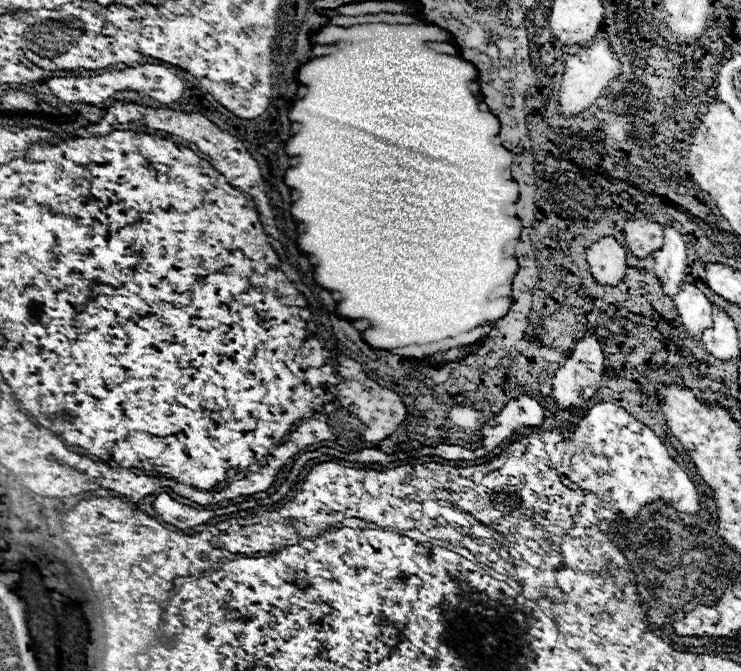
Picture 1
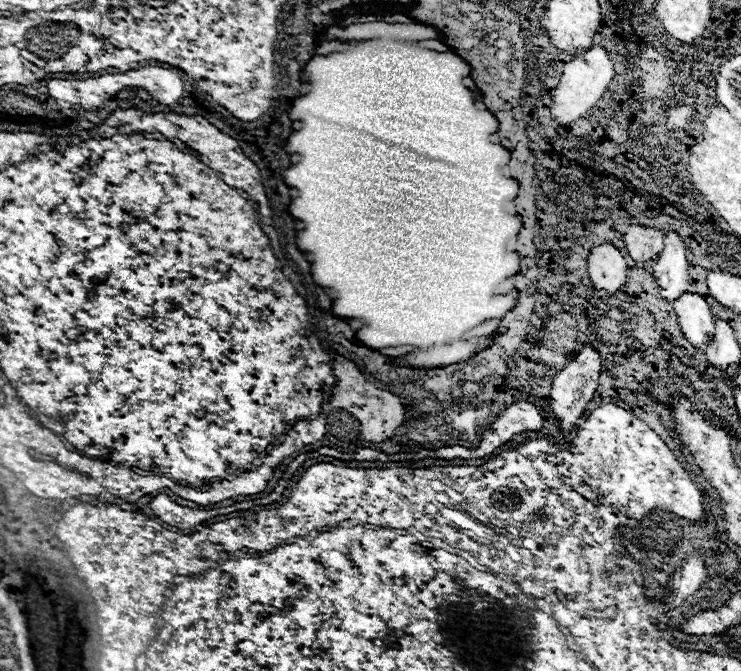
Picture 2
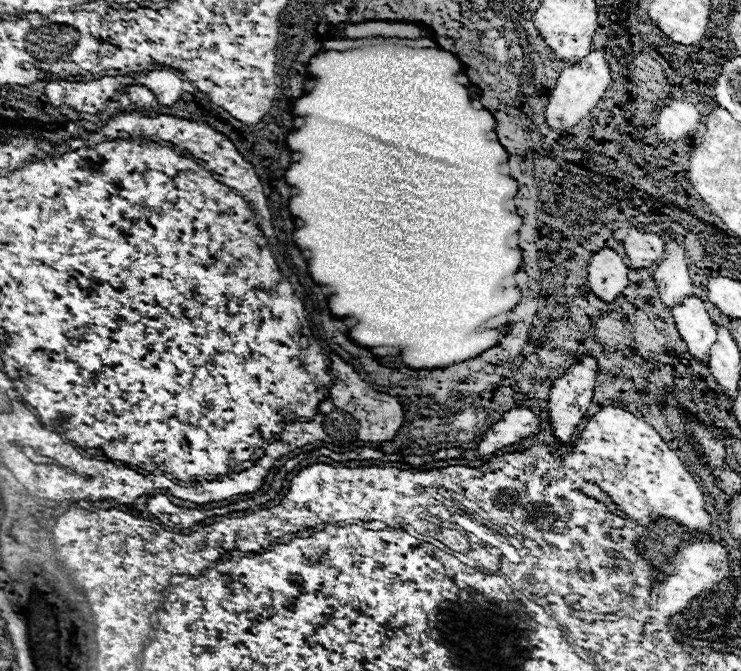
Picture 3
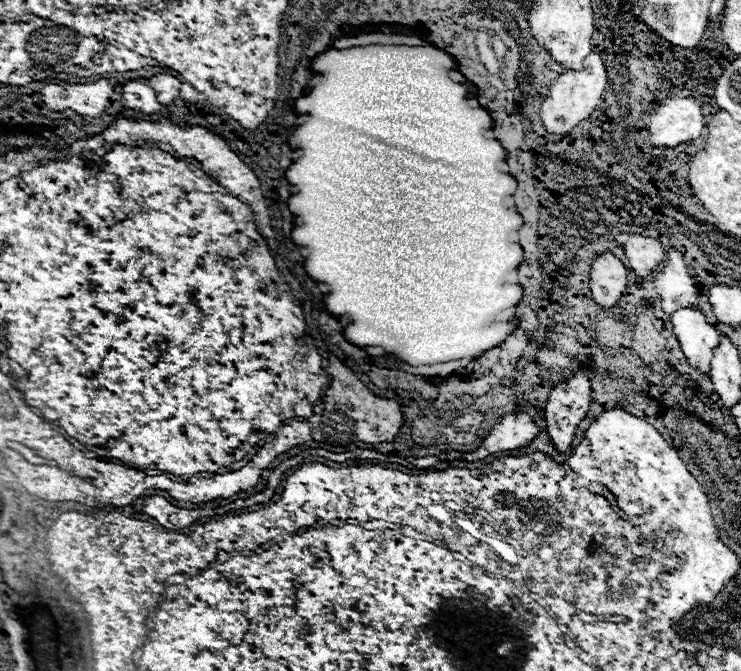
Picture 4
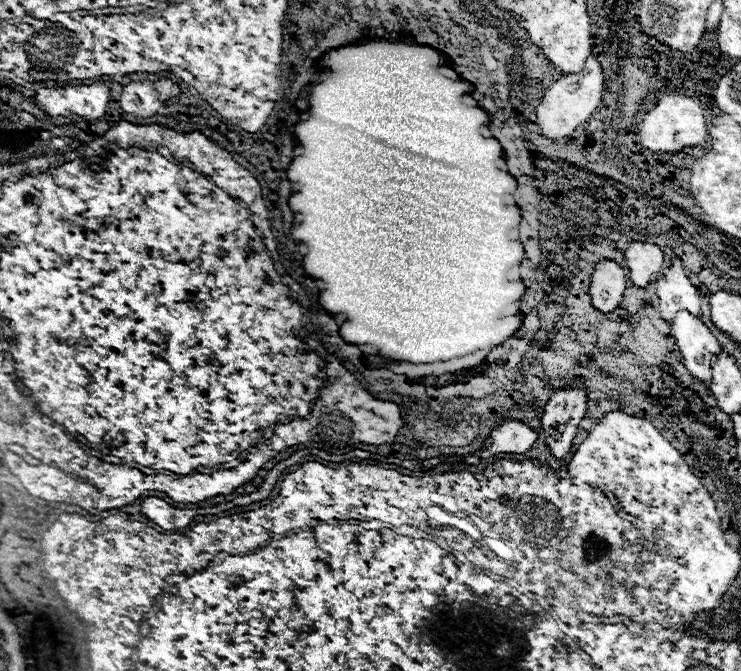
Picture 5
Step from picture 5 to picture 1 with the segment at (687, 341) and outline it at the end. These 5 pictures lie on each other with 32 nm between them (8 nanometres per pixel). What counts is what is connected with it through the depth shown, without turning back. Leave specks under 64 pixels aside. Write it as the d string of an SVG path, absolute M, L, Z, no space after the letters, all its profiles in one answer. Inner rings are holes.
M686 282L678 288L678 294L672 300L678 308L684 326L696 338L700 338L702 328L708 328L712 324L712 304L708 302L706 294L692 282Z

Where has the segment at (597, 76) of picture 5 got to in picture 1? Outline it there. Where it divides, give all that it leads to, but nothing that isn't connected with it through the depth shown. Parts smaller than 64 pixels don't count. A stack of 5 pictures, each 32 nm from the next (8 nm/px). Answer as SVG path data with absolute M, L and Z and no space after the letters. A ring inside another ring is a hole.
M598 40L598 42L584 46L584 48L578 48L578 52L574 56L570 56L570 60L566 62L564 76L562 76L562 90L560 90L562 112L564 114L578 114L584 108L588 108L598 96L602 96L610 78L618 76L618 70L620 70L620 60L608 40Z

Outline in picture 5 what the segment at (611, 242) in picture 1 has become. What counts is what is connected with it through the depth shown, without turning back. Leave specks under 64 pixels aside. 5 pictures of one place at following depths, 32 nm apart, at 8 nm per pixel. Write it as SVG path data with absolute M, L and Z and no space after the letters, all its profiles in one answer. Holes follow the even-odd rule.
M602 260L594 266L590 296L592 304L602 312L612 312L626 290L626 274L624 268L614 260Z

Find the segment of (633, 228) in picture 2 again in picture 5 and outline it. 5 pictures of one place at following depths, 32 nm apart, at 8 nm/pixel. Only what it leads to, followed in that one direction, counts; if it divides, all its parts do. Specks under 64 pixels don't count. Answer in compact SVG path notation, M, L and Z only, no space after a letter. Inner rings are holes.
M632 240L624 256L626 256L626 266L630 270L632 284L638 288L644 288L648 282L652 282L664 266L664 252L654 242Z

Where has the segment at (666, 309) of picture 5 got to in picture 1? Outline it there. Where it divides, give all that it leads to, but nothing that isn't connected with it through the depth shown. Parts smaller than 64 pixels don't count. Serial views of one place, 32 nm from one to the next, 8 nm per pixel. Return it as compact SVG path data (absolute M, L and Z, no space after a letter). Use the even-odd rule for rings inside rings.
M664 226L664 244L660 250L654 250L654 260L656 276L660 278L664 292L674 296L678 284L686 278L686 242L674 226Z

